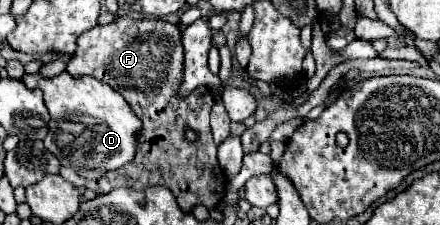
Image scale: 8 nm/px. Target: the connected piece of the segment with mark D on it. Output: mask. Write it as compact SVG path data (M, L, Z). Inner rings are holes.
M61 72L53 78L45 78L41 74L31 74L31 76L25 74L23 80L25 82L35 80L35 86L45 94L45 106L53 122L49 122L49 134L43 142L45 142L45 148L59 158L61 166L73 168L83 178L99 180L105 172L117 170L129 160L133 160L135 132L141 128L141 120L133 114L133 110L117 90L109 88L107 84L99 82L93 76L73 78L69 72ZM77 112L89 114L95 118L95 126L89 126L91 136L83 144L75 144L77 136L81 134L73 134L65 130L67 122L73 122L71 116Z

